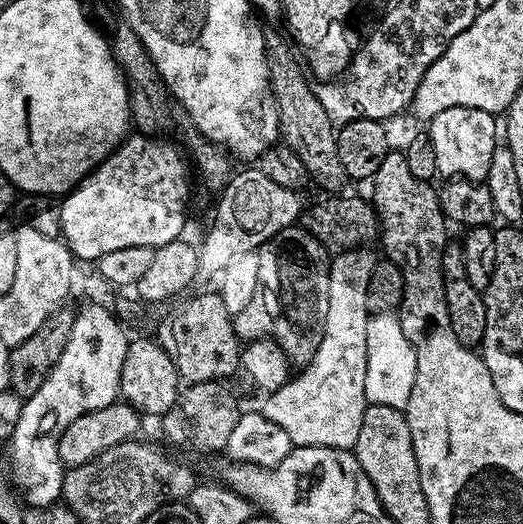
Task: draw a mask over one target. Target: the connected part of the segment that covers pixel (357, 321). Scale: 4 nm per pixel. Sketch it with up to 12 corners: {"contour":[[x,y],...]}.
{"contour":[[329,259],[316,356],[260,413],[294,446],[350,450],[368,405],[368,276]]}

